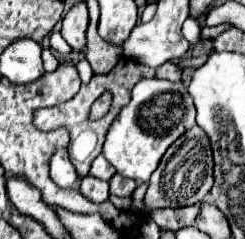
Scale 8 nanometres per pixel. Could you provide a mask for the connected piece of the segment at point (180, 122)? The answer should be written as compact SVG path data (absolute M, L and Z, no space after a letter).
M141 79L133 87L131 103L123 107L117 119L111 123L103 143L103 155L117 169L119 175L143 183L149 181L151 173L157 169L169 145L193 125L195 105L183 83L163 79Z

